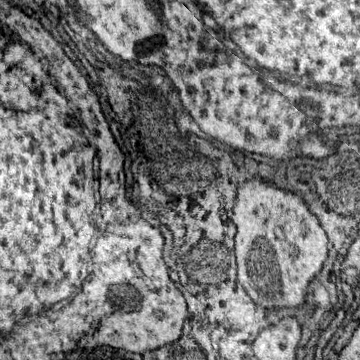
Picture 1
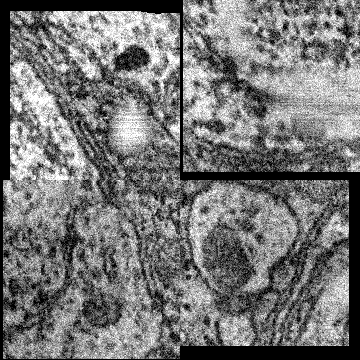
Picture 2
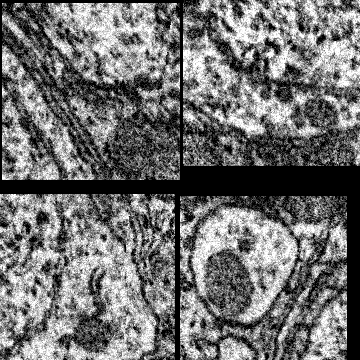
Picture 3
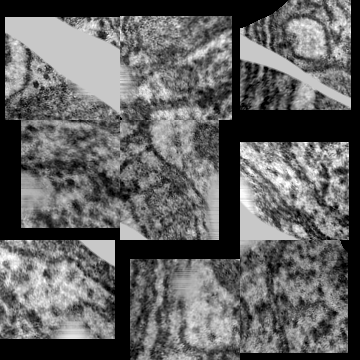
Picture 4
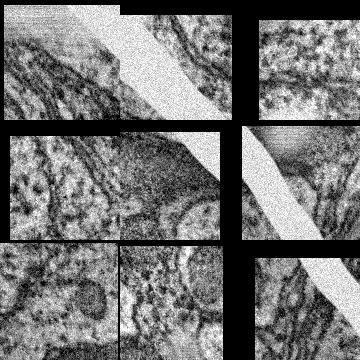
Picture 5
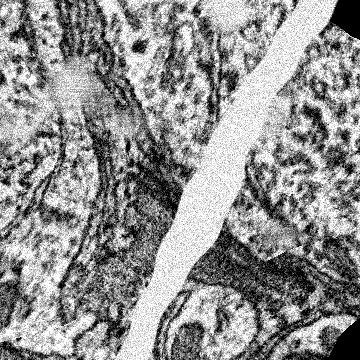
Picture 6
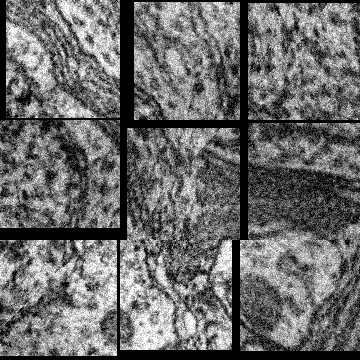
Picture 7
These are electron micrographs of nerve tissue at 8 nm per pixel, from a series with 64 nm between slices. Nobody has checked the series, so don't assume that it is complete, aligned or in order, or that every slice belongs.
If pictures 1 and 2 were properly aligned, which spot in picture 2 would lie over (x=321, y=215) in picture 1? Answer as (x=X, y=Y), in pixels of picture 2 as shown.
(x=292, y=196)

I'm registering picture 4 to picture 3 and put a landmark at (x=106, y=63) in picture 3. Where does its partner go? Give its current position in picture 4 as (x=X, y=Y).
(x=59, y=292)

